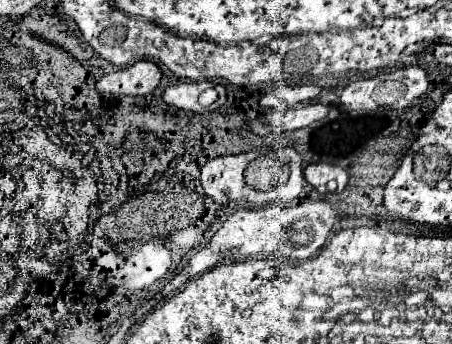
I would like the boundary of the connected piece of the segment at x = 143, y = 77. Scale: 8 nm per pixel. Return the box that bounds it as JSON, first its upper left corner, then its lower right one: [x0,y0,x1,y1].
[96,61,160,95]

